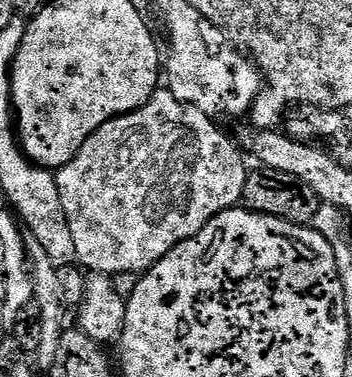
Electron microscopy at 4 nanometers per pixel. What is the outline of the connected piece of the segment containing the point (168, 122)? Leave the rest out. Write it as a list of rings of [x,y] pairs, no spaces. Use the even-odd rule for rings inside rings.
[[[158,91],[154,93],[153,98],[146,103],[142,109],[137,109],[134,113],[125,113],[122,117],[111,119],[103,123],[88,137],[83,143],[83,147],[71,160],[56,170],[55,178],[57,180],[58,197],[61,200],[62,210],[66,213],[66,224],[68,225],[69,235],[74,243],[76,260],[82,261],[87,270],[94,274],[114,275],[113,273],[135,273],[141,275],[149,270],[156,261],[162,261],[166,255],[173,250],[179,243],[191,239],[207,222],[212,219],[211,209],[203,209],[201,205],[195,205],[195,209],[189,209],[183,213],[183,217],[177,219],[177,227],[173,229],[173,105],[176,99],[169,91]]]

